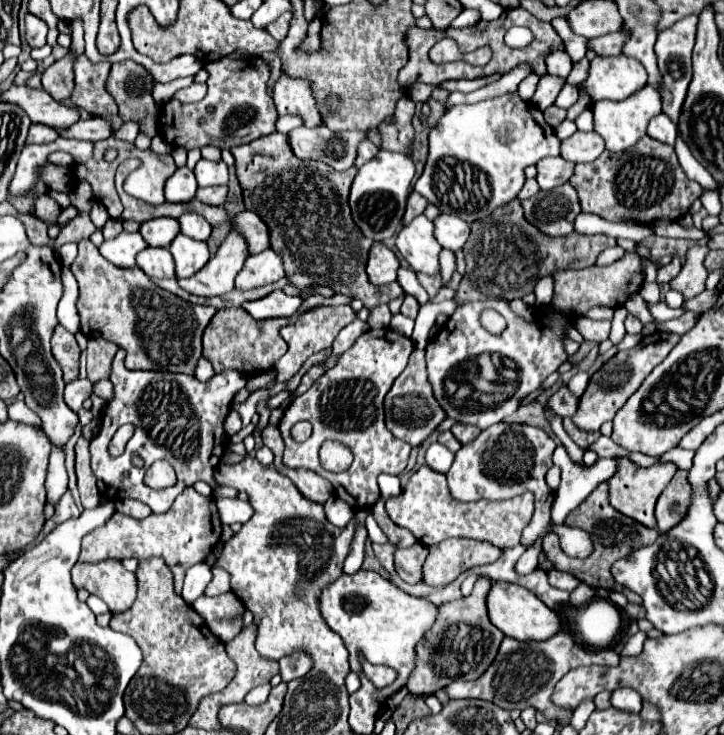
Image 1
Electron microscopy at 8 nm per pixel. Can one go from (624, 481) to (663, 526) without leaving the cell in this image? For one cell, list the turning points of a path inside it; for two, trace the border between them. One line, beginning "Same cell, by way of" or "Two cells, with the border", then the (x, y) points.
Two cells, with the border (657, 528), (655, 506), (658, 497), (668, 486), (677, 470)

